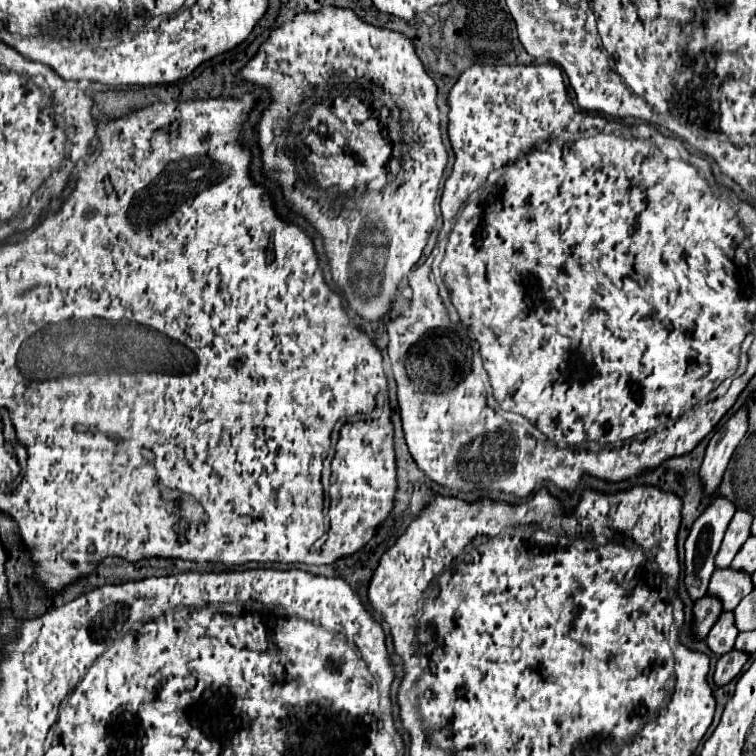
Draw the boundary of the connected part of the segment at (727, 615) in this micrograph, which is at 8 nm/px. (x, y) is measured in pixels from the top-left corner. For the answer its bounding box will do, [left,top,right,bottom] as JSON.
[707,612,737,654]

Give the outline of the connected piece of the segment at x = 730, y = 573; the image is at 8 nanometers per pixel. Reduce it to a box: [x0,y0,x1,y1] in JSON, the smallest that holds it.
[709,568,753,610]

